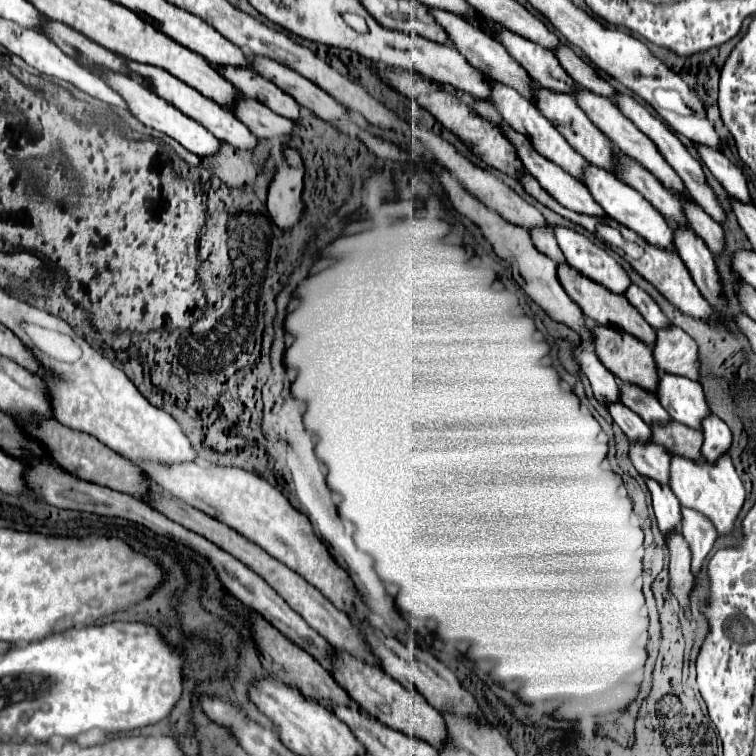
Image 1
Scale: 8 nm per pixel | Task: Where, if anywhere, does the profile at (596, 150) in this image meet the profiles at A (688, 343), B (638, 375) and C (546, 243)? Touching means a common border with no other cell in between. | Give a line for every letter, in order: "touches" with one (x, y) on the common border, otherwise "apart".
A: apart
B: apart
C: apart

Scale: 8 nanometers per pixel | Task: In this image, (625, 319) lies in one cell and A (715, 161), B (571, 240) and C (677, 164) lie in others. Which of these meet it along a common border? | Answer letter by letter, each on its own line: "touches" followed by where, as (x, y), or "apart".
A: apart
B: touches (593, 279)
C: apart

